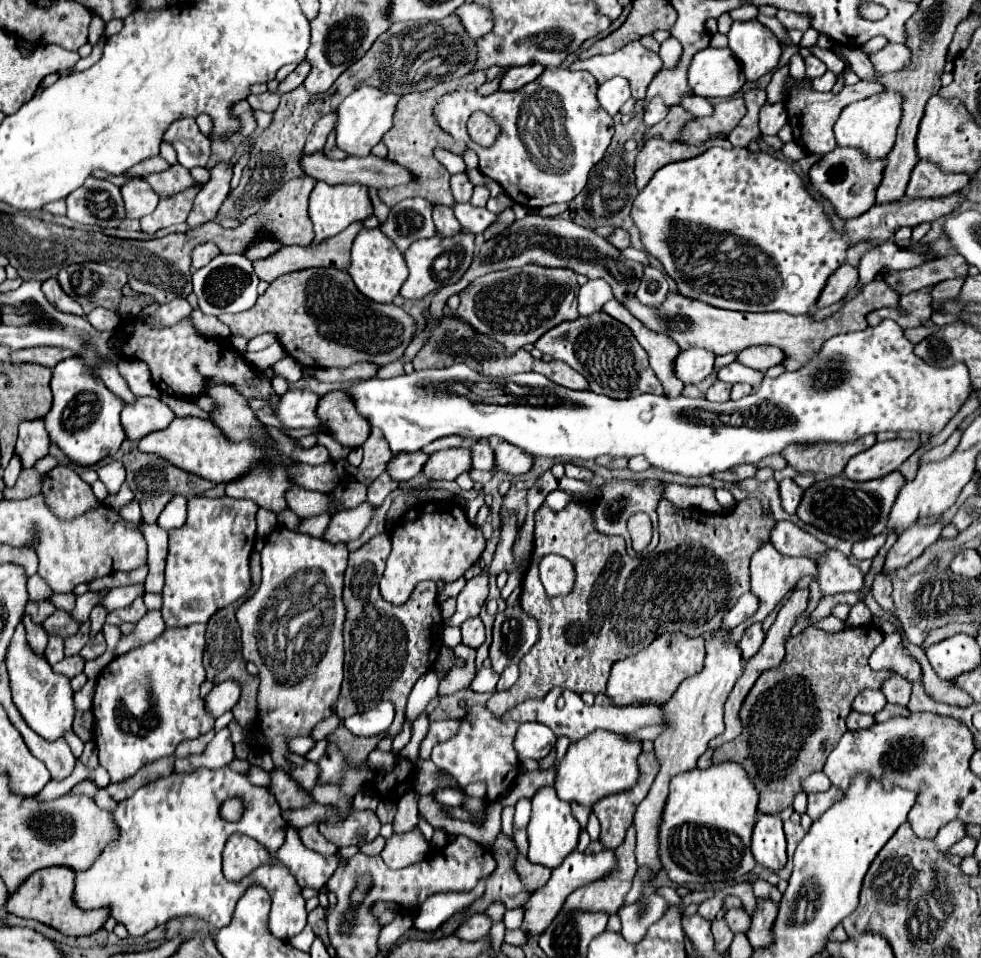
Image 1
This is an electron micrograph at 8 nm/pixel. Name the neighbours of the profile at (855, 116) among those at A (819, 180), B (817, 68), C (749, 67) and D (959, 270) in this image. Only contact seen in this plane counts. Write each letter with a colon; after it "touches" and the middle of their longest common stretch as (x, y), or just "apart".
A: touches (860, 151)
B: apart
C: apart
D: apart

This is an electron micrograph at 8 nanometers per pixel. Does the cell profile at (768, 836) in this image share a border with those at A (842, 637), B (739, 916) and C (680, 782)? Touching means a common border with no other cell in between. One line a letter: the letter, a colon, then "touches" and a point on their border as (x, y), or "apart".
A: touches (767, 814)
B: apart
C: touches (751, 839)

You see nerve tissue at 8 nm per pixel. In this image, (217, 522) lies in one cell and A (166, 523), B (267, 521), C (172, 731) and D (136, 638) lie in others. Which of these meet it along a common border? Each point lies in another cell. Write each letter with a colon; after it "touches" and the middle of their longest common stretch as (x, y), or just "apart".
A: touches (185, 519)
B: touches (256, 523)
C: touches (186, 626)
D: touches (163, 619)

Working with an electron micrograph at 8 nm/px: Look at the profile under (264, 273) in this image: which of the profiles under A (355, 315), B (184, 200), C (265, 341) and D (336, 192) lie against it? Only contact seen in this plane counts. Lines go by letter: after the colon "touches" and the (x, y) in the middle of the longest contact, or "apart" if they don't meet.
A: touches (309, 267)
B: apart
C: apart
D: touches (337, 233)

